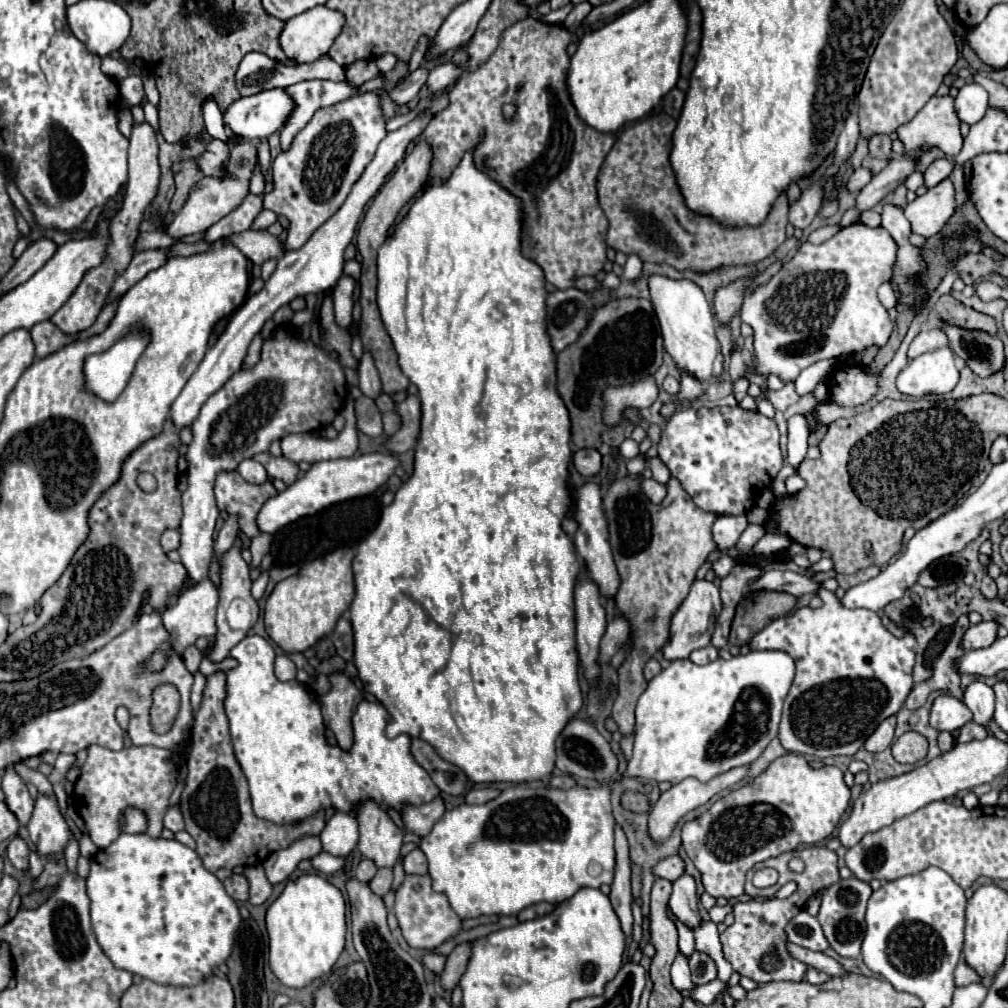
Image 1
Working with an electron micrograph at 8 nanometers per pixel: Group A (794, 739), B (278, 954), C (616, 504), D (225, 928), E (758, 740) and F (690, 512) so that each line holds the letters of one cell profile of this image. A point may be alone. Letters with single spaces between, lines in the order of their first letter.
A
B
C F
D
E

